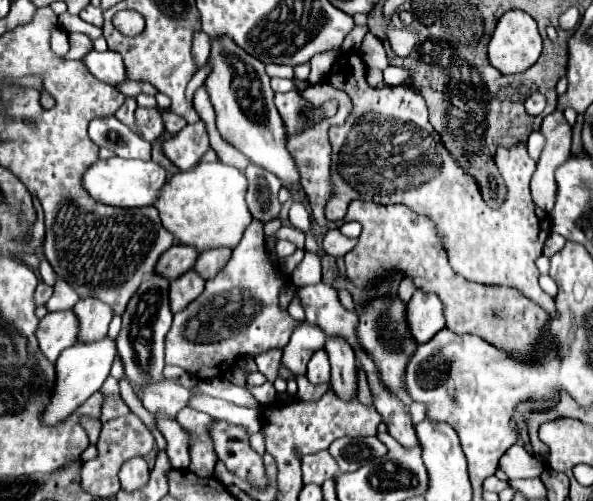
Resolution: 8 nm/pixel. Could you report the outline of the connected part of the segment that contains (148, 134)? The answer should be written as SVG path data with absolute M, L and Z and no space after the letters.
M137 108L137 110L135 110L135 126L137 126L137 134L139 134L143 140L153 142L153 140L159 138L159 134L163 132L161 112L159 112L159 110Z

